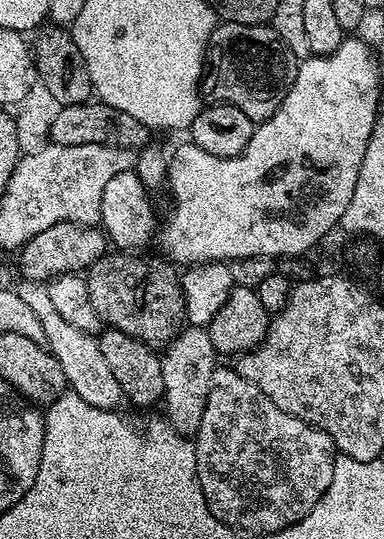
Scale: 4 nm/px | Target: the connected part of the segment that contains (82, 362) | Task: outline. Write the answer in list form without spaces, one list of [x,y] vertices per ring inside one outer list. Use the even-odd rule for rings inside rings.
[[[27,278],[21,279],[18,285],[20,297],[38,314],[38,322],[42,322],[42,334],[44,335],[44,344],[53,358],[62,366],[62,374],[66,374],[68,379],[68,388],[82,402],[90,402],[90,406],[98,406],[102,410],[116,410],[125,403],[122,394],[122,386],[118,386],[118,378],[110,374],[110,365],[106,363],[106,354],[102,354],[100,341],[95,335],[78,330],[78,326],[70,326],[58,310],[54,310],[54,305],[50,303],[50,294],[43,283],[33,282]]]

